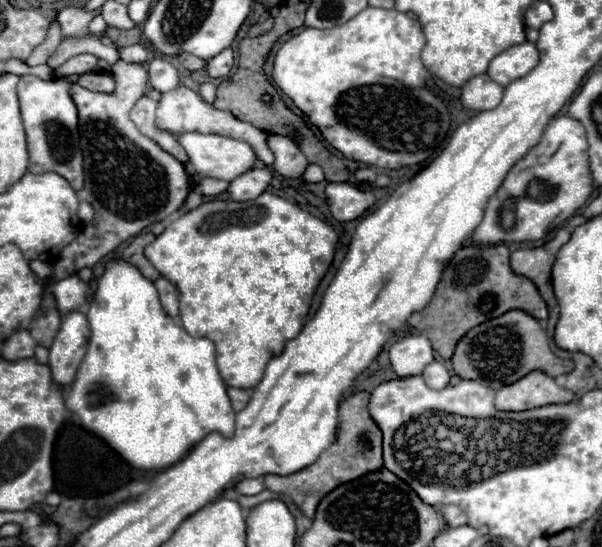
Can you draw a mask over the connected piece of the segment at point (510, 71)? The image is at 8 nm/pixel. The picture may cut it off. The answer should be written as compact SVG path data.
M524 42L518 46L512 46L504 52L500 52L488 66L488 76L500 84L508 86L512 80L518 80L520 76L526 76L538 60L536 46L532 42Z

